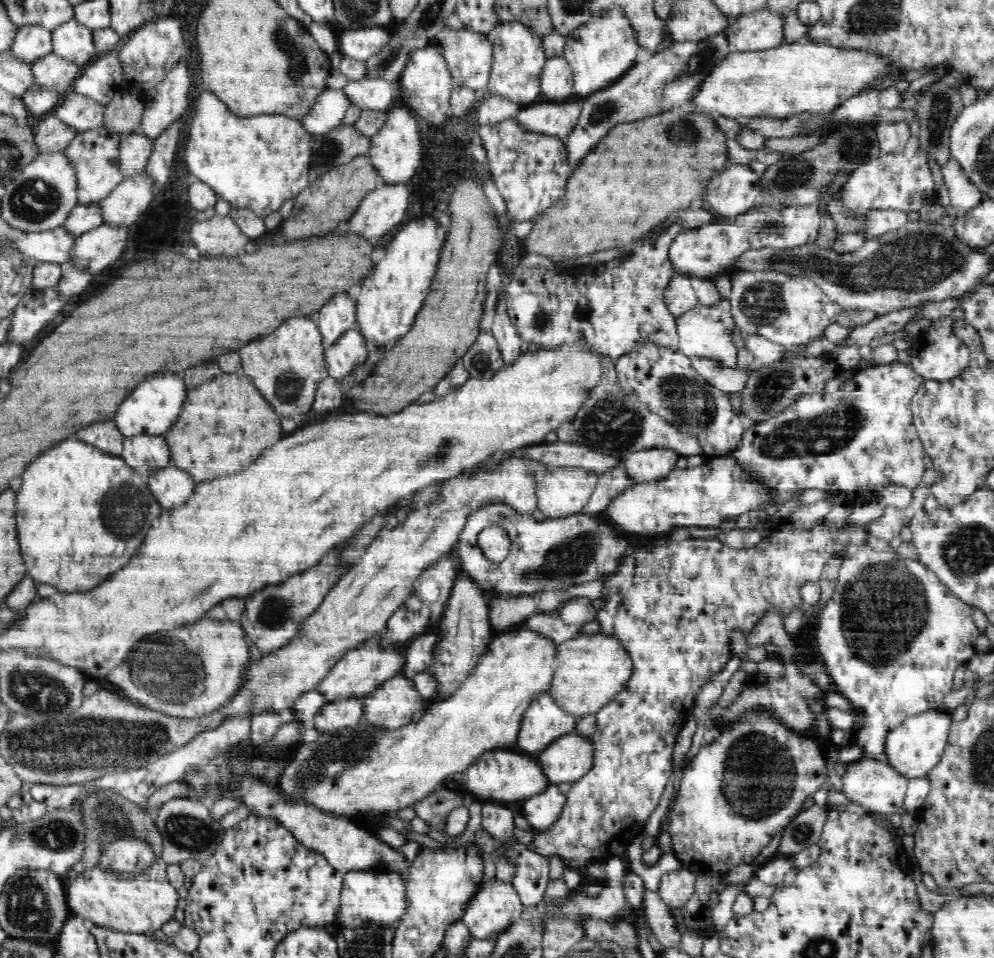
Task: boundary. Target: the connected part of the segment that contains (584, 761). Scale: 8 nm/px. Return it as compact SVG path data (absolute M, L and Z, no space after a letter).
M564 734L538 753L538 764L550 784L572 784L592 768L594 749L588 736Z

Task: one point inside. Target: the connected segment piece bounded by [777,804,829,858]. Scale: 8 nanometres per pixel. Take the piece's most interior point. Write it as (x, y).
(806, 828)

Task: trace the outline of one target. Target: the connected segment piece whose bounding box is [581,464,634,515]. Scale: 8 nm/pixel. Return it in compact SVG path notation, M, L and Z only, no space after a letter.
M624 464L611 468L599 475L599 484L592 493L588 504L581 510L586 515L598 515L608 508L608 503L624 489L634 485L632 477L628 477Z

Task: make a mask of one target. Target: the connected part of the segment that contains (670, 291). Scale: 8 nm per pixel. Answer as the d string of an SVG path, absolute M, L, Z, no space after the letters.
M676 274L664 288L664 300L670 313L678 318L699 302L688 276Z

